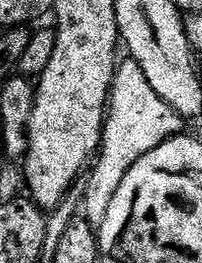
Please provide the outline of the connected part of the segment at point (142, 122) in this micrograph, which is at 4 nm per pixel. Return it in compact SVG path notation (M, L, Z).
M121 60L112 80L112 91L104 118L104 138L100 140L98 156L87 174L88 181L86 177L83 182L83 220L100 226L106 219L110 199L114 199L114 191L118 191L122 179L126 179L130 167L134 167L134 163L138 163L142 155L154 151L154 147L158 147L169 137L177 136L181 132L180 124L180 114L161 99L154 87L150 87L146 75L142 75L142 67L138 67L134 60Z

